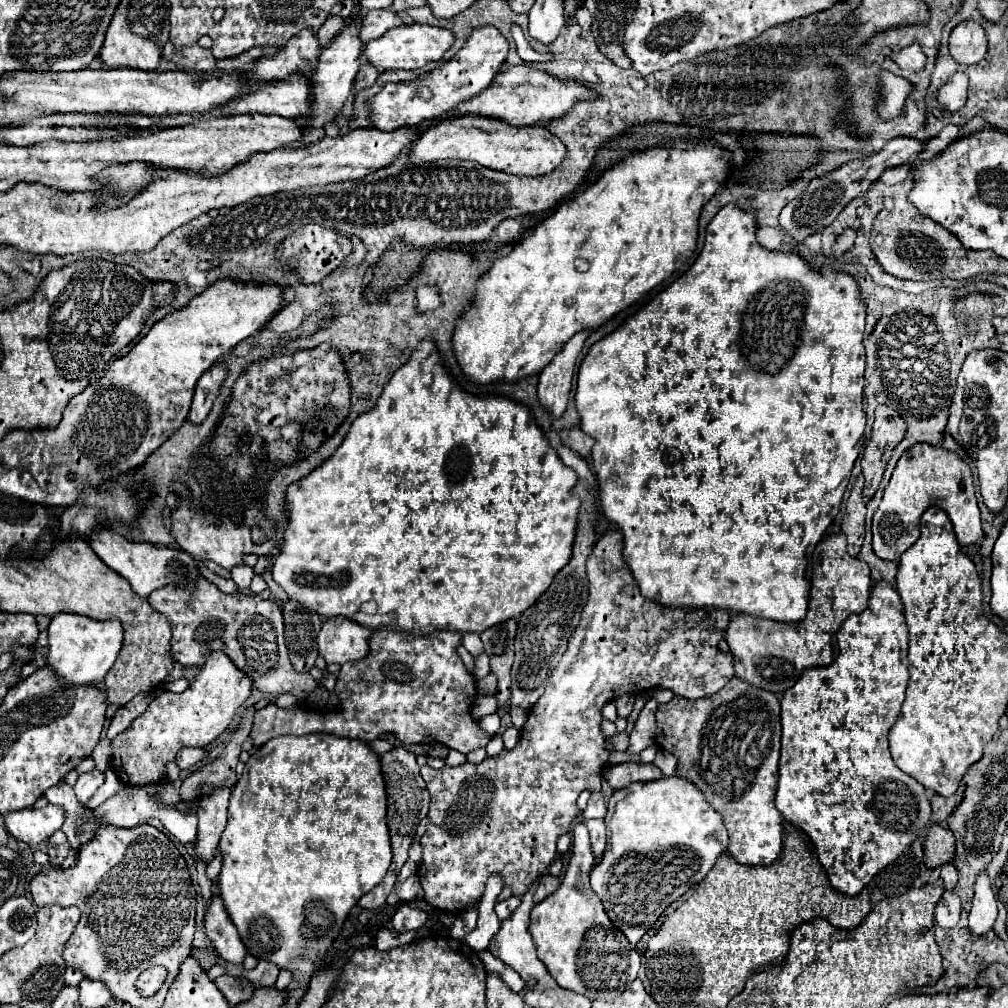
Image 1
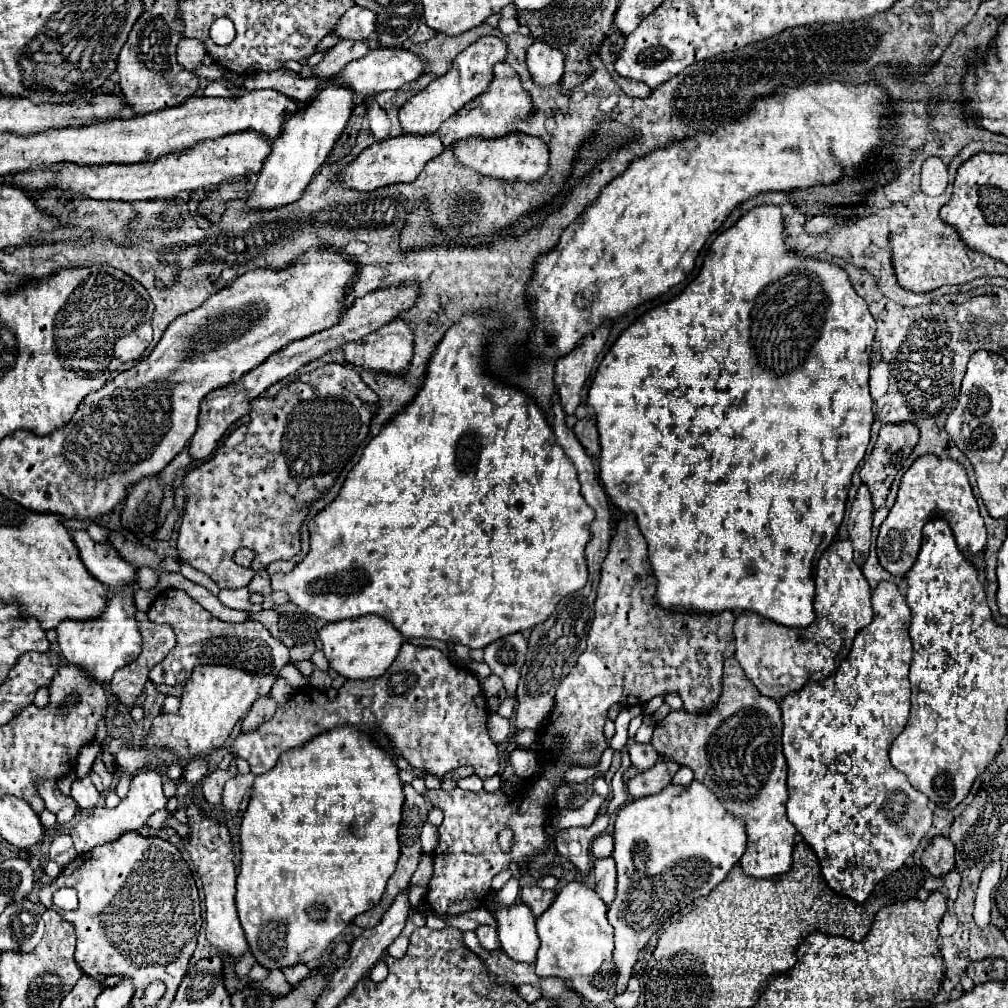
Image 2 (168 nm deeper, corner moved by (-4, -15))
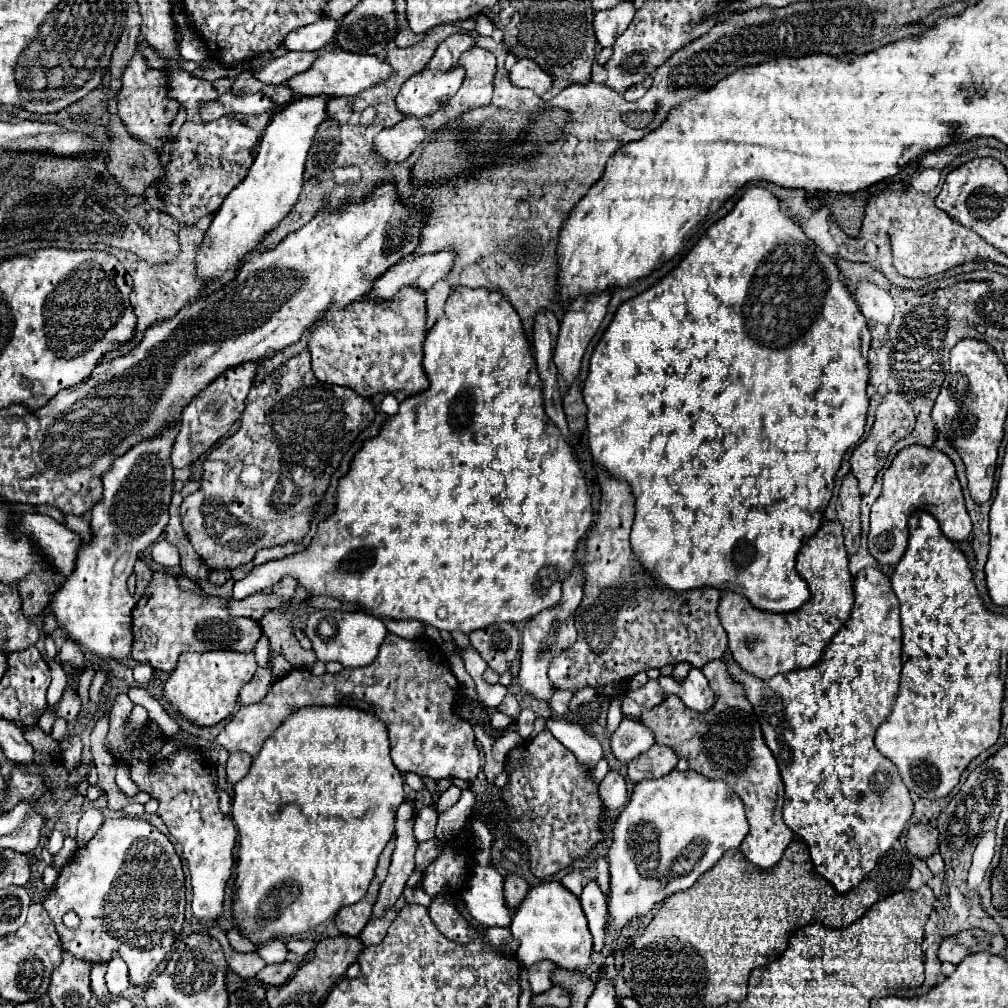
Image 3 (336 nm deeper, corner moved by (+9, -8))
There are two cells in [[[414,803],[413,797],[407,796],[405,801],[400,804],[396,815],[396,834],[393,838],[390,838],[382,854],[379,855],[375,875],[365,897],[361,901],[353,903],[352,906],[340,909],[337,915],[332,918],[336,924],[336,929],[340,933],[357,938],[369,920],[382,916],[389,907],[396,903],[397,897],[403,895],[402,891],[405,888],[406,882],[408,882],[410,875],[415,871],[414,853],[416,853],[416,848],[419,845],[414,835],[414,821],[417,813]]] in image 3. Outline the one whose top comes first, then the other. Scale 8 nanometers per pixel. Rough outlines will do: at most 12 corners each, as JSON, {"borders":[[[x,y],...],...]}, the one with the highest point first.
{"borders":[[[412,796],[396,815],[394,850],[371,920],[383,915],[415,871]],[[395,838],[379,855],[361,901],[332,918],[340,933],[357,938],[369,920],[387,877]]]}

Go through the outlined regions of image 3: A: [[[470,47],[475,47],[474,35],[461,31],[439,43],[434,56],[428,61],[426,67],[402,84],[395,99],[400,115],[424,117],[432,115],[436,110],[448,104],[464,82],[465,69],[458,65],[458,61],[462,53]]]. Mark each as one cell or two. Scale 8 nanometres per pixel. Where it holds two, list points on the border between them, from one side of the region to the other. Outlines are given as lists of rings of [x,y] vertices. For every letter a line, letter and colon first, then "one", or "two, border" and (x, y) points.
A: one

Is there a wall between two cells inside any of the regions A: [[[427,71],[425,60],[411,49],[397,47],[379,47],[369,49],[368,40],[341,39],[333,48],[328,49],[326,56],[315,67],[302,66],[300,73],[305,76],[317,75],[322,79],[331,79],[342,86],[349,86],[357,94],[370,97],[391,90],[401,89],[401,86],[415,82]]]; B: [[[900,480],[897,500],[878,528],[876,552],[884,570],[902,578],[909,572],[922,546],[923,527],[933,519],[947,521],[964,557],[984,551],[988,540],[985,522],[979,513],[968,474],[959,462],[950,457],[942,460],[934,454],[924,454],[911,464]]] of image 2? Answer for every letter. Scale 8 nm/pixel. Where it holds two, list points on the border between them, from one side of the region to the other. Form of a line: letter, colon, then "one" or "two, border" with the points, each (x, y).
A: two, border (370, 50), (359, 59), (348, 63), (335, 77)
B: one

